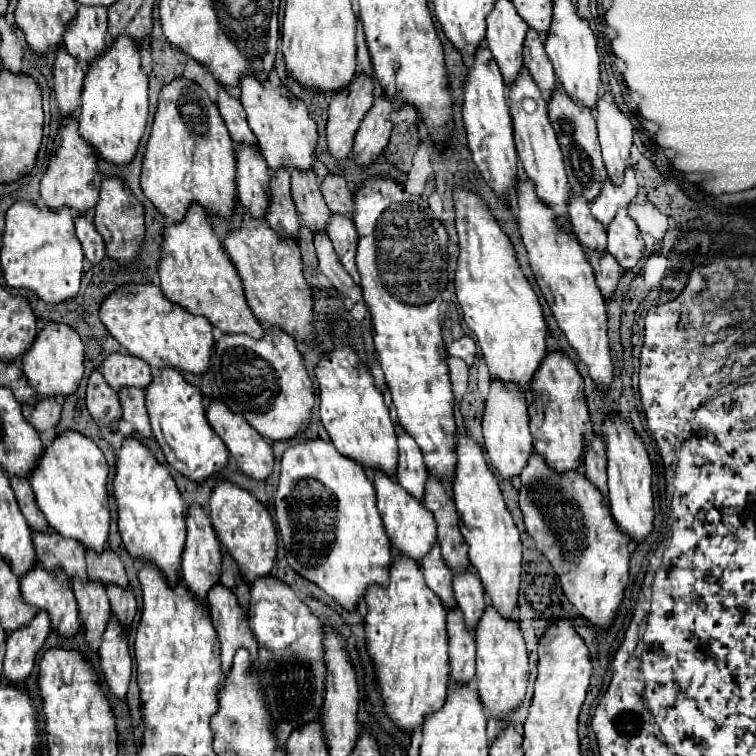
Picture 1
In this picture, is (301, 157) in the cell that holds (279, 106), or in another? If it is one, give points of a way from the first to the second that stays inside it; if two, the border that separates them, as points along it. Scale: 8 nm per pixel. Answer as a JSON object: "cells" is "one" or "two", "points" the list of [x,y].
{"cells":"one","points":[[281,121]]}

